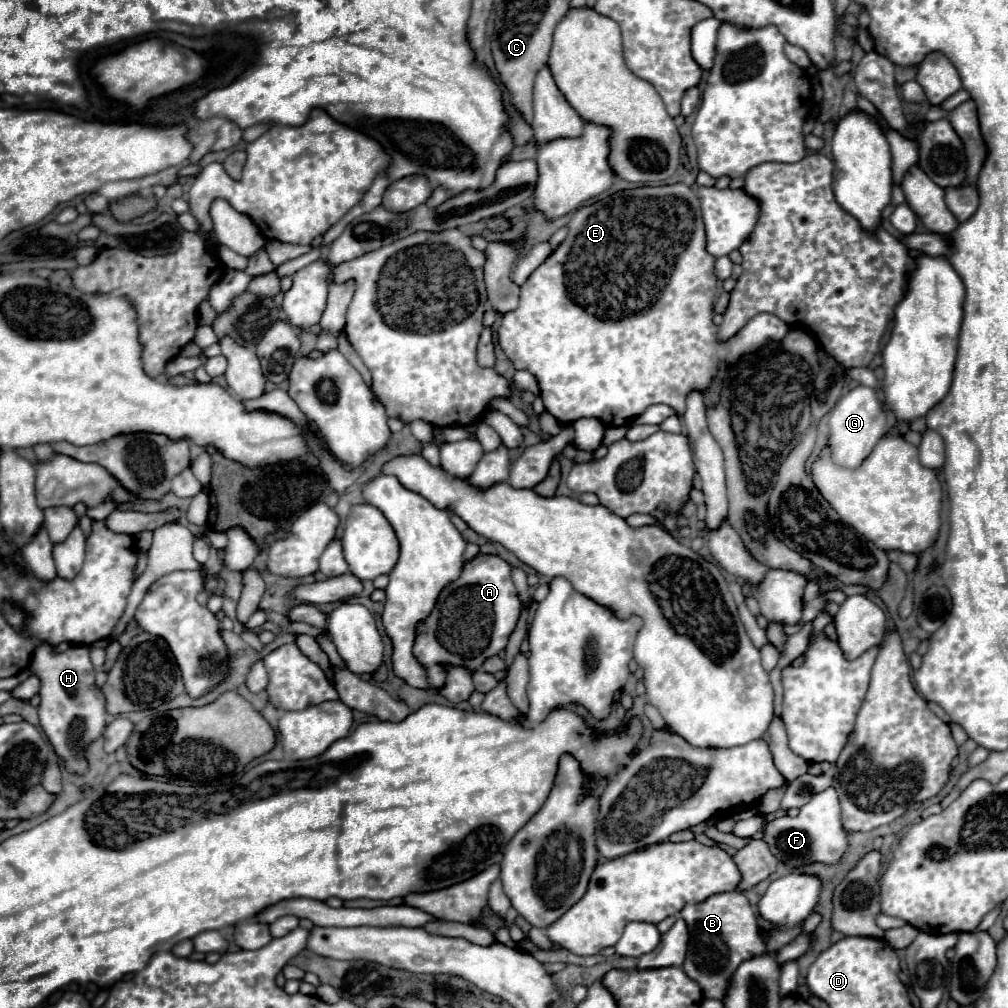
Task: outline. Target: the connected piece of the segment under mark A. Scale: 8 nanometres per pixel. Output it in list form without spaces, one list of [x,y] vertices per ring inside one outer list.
[[[477,555],[465,563],[457,581],[441,591],[433,613],[419,625],[413,647],[415,657],[425,665],[431,693],[445,683],[445,663],[463,665],[475,673],[487,657],[505,649],[519,619],[521,603],[511,581],[511,567],[499,555]]]

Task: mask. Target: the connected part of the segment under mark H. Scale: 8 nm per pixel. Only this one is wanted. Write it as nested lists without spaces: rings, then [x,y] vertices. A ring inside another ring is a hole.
[[[41,645],[33,653],[31,671],[41,679],[39,723],[49,737],[55,753],[63,759],[65,769],[75,775],[85,775],[89,769],[85,749],[99,739],[107,725],[105,695],[95,687],[95,667],[89,661],[89,647],[71,645],[67,651],[53,655],[49,645]]]

